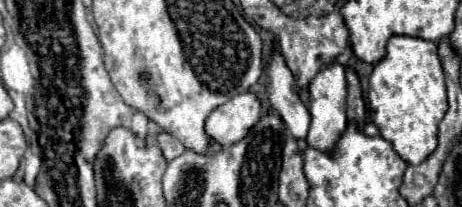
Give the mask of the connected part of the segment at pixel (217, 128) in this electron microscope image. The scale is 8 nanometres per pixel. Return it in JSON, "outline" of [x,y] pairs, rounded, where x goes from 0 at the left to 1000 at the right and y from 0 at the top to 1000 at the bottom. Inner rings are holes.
{"outline":[[[528,444],[511,473],[498,473],[489,502],[472,512],[446,570],[442,628],[459,686],[476,705],[502,705],[537,647],[537,628],[563,580],[563,551],[563,483],[550,454]]]}

